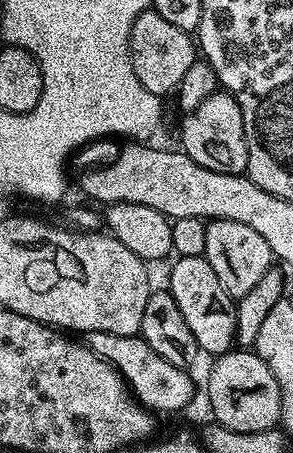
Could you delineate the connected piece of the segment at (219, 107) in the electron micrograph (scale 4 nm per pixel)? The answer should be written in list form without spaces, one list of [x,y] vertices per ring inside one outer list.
[[[228,92],[212,94],[181,122],[180,149],[195,164],[211,172],[244,175],[247,171],[247,144],[243,132],[243,112]]]

